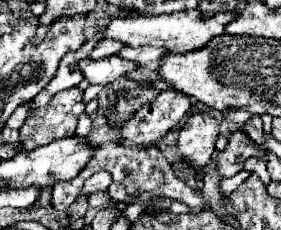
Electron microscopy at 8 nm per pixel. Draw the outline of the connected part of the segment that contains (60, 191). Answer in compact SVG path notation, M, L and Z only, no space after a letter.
M104 143L104 145L96 147L92 151L92 159L84 167L84 171L80 171L74 179L54 183L52 205L56 209L64 211L78 197L84 181L96 171L110 171L112 173L112 183L110 183L108 193L118 203L144 203L144 201L150 201L156 195L164 195L164 197L170 197L174 201L182 201L192 209L194 207L196 209L208 209L208 205L204 203L204 197L198 191L194 191L192 187L188 187L180 177L176 177L176 173L172 171L172 165L168 163L168 159L164 157L164 153L158 147L124 149L122 145L116 145L116 143Z

